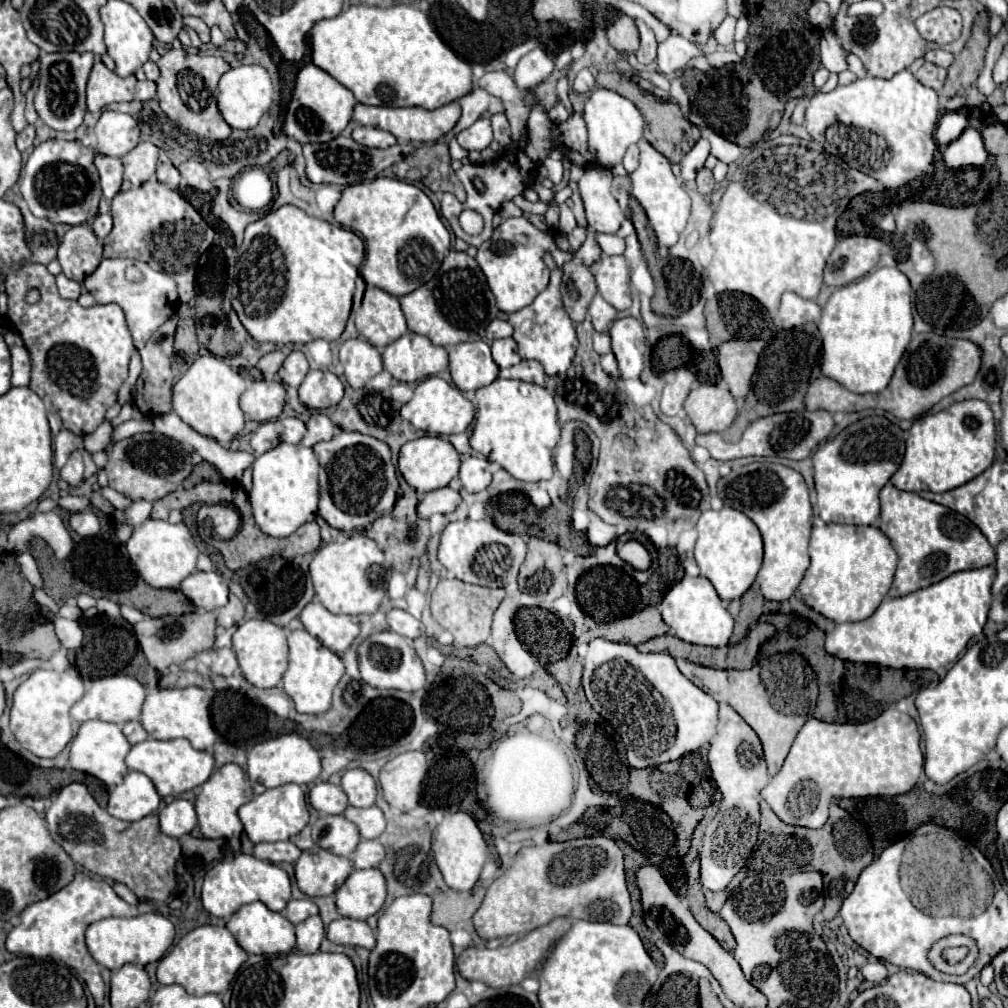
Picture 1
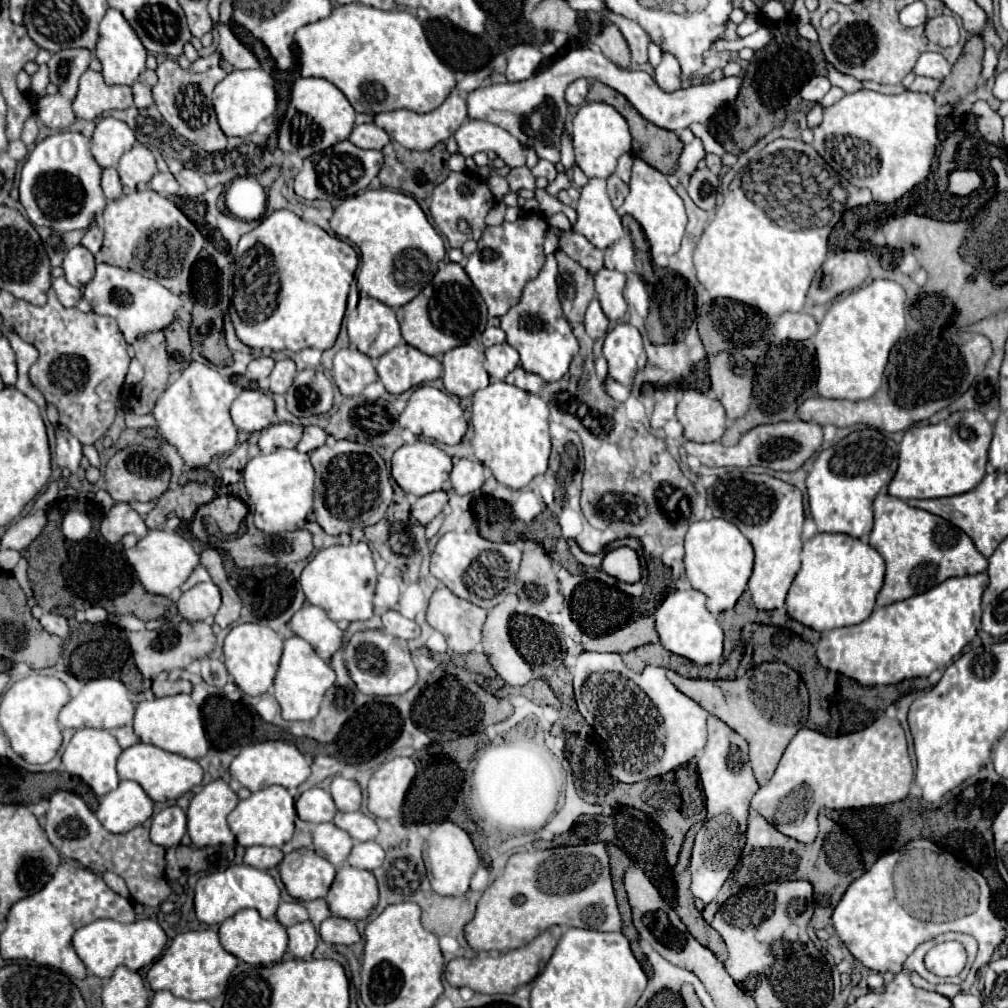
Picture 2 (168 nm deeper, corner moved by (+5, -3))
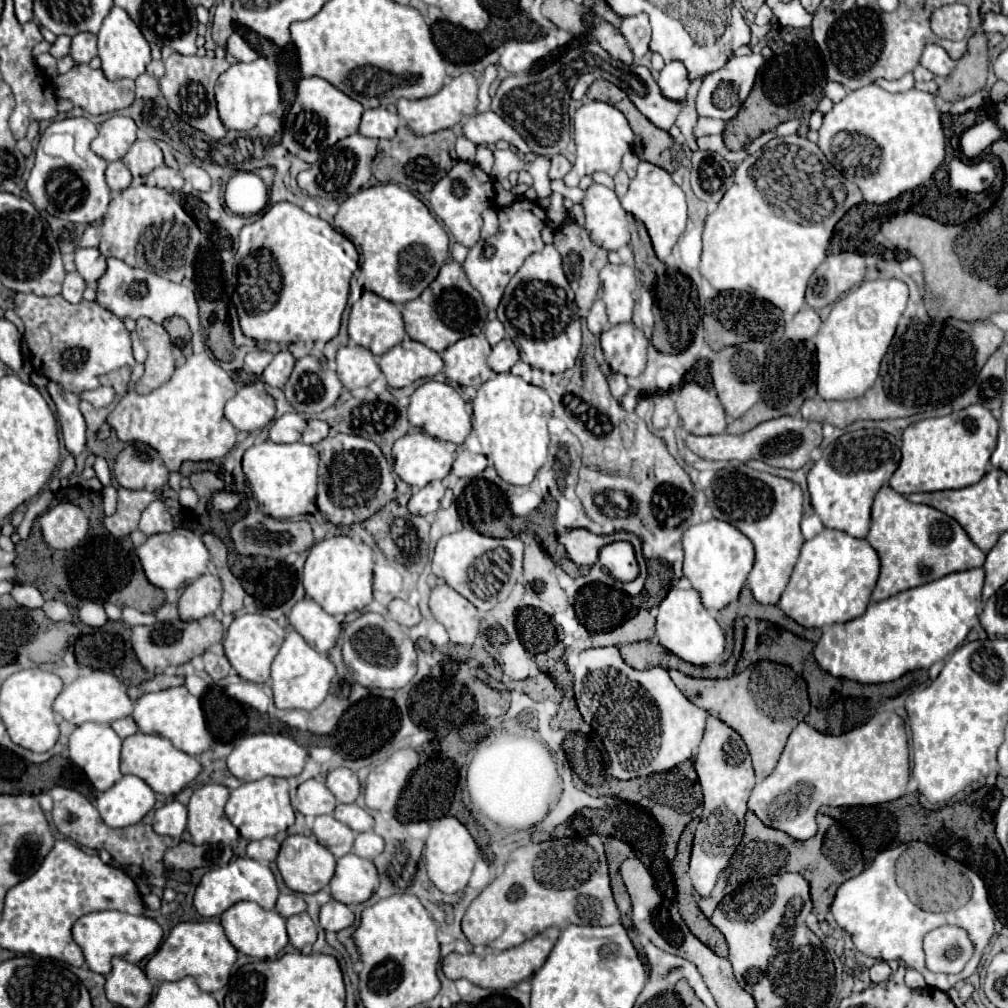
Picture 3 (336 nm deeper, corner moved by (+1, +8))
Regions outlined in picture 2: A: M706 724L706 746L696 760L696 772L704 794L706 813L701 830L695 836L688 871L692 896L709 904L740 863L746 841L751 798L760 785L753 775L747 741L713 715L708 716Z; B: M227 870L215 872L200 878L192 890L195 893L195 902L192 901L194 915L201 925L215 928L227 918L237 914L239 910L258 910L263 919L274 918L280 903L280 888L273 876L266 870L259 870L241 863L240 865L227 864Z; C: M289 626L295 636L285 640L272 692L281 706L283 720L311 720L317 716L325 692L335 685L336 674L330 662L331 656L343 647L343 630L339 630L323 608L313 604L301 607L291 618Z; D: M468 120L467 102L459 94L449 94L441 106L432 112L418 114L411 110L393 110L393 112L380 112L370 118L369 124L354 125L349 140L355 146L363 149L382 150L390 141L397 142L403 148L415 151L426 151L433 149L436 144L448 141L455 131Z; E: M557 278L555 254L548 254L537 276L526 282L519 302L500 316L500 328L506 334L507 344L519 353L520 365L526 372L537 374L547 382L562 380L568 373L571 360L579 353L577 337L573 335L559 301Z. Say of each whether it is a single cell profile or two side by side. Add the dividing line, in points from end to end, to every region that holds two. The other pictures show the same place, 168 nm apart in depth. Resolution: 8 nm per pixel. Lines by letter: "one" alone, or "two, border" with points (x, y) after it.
A: one
B: one
C: two, border (295, 636), (302, 637), (321, 658), (330, 660)
D: two, border (369, 119), (378, 125), (391, 139)
E: one

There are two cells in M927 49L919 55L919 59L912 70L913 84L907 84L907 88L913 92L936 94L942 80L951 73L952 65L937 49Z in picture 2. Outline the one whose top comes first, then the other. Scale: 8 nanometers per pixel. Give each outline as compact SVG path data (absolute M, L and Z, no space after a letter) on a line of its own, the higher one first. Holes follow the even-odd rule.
M927 49L919 55L912 74L942 81L951 73L952 65L941 53L938 53L937 49L933 49L933 52L930 50Z
M913 76L913 84L907 84L907 88L913 92L927 93L930 95L936 94L939 85L942 81L934 80L933 78L926 78L924 76Z

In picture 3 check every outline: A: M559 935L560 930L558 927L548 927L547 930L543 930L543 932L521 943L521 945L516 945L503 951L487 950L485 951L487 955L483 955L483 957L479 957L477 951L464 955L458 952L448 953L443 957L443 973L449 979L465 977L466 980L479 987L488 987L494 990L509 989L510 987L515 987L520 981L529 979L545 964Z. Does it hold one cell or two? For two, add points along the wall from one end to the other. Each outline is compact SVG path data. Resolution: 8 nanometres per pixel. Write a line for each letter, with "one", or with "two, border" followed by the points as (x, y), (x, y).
A: one

